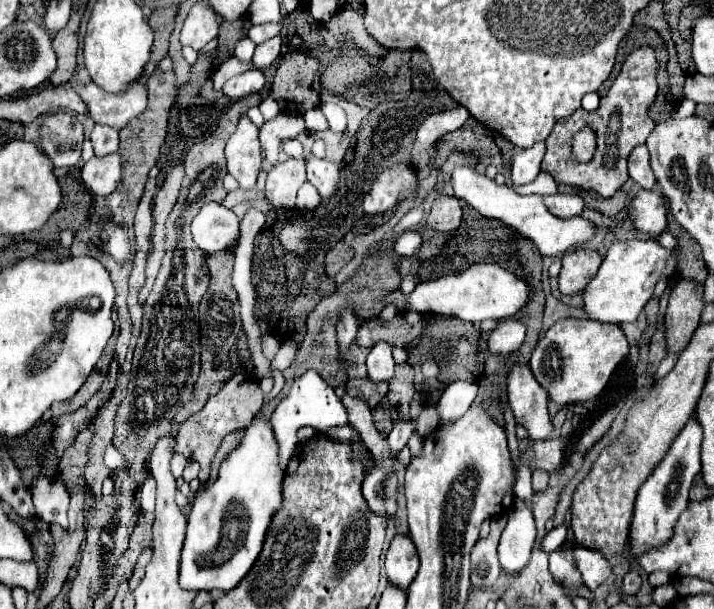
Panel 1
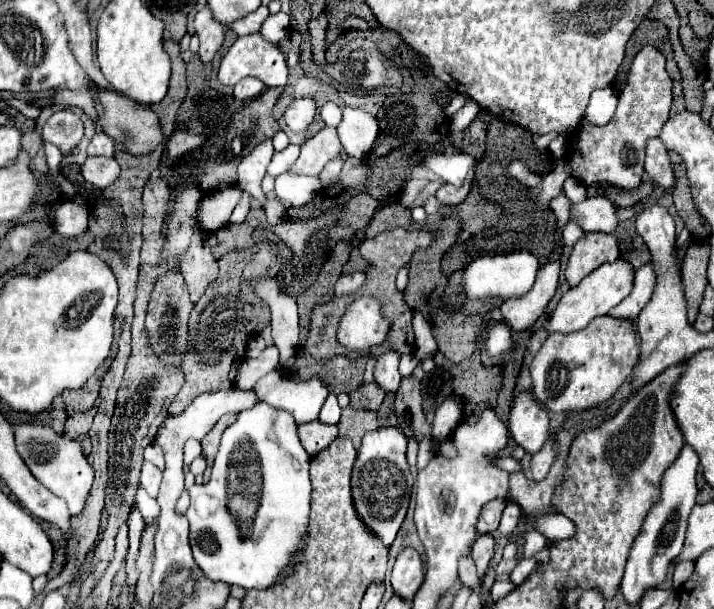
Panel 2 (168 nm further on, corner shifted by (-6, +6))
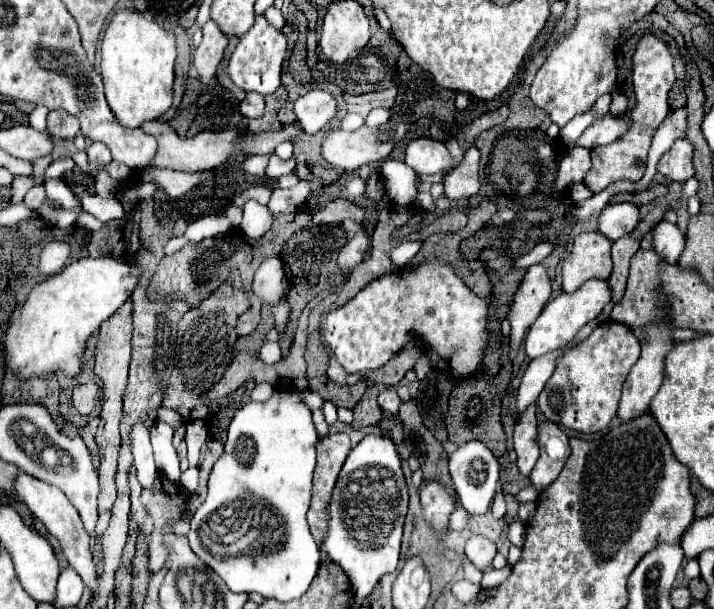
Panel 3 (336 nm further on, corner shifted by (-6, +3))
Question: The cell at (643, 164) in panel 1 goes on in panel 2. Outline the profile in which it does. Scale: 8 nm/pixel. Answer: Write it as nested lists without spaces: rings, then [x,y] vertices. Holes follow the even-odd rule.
[[[651,138],[647,144],[645,172],[649,174],[649,178],[655,184],[659,184],[663,188],[669,188],[675,184],[675,174],[673,174],[671,160],[669,160],[669,150],[665,148],[665,144],[659,138]]]

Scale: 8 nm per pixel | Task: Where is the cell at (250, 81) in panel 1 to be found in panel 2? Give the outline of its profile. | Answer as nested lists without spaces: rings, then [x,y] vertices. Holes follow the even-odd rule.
[[[251,78],[251,80],[241,80],[239,84],[235,84],[235,92],[233,92],[233,96],[237,98],[237,100],[241,100],[241,102],[247,102],[247,100],[251,100],[251,98],[257,98],[261,92],[263,92],[263,84],[261,84],[261,80],[255,80],[255,78]]]

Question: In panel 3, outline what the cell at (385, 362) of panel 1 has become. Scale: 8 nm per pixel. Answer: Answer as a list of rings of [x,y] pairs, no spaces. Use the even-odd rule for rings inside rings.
[[[387,385],[387,387],[379,393],[379,405],[381,405],[383,411],[387,411],[387,413],[393,413],[393,415],[397,413],[401,401],[399,401],[399,395],[397,395],[397,391],[395,391],[393,385]]]

